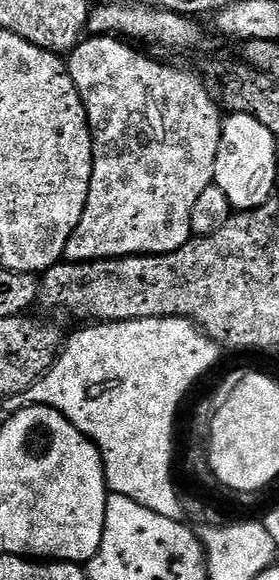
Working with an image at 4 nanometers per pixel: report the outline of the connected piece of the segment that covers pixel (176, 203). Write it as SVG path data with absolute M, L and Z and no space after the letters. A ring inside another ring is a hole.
M100 35L87 37L79 42L66 56L67 71L73 77L73 85L85 105L87 124L91 130L93 141L93 177L89 185L89 197L85 205L85 213L77 225L77 229L69 237L65 245L65 256L72 263L88 263L94 259L119 259L122 255L164 255L170 251L181 249L193 238L191 230L191 214L193 205L197 205L197 197L205 193L215 182L215 162L217 149L221 145L224 116L218 103L209 101L207 86L198 74L190 75L187 71L178 71L167 63L158 63L138 51L138 46L119 37Z

